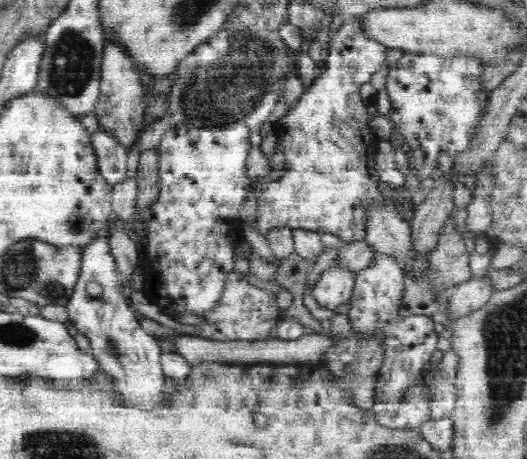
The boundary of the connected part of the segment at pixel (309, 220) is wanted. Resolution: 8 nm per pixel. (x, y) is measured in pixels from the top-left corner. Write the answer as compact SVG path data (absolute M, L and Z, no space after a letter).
M363 21L341 25L329 44L329 55L326 58L326 70L313 81L304 94L297 100L297 106L287 112L287 116L279 118L279 128L275 134L285 154L285 174L278 180L263 185L257 194L257 214L254 221L257 232L266 237L277 226L289 226L293 229L305 229L325 234L335 234L342 242L350 243L364 240L365 206L373 200L385 200L377 186L377 169L375 153L380 140L377 140L369 128L369 114L359 94L362 84L369 82L371 76L385 62L386 44L370 38Z

